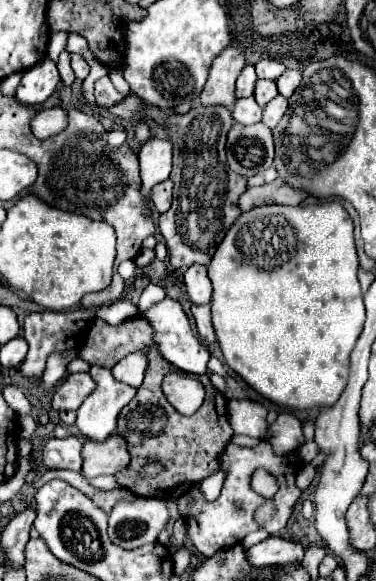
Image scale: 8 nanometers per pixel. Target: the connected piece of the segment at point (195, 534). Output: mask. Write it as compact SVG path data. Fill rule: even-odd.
M262 441L260 445L256 445L252 449L228 443L228 447L224 449L224 455L220 455L220 469L226 471L226 479L224 479L224 487L222 487L220 497L216 501L196 499L194 505L190 507L190 511L184 517L188 537L194 543L194 547L204 557L212 557L216 551L240 543L250 531L260 529L260 525L254 521L254 511L264 503L264 497L254 493L252 487L250 487L250 479L252 479L252 473L256 469L266 469L278 481L278 493L274 495L276 515L274 515L272 521L266 523L264 529L268 531L268 535L276 535L280 529L284 529L288 517L292 515L292 507L294 507L294 503L298 501L298 497L302 493L294 483L296 467L298 467L298 455L296 453L292 453L288 457L280 457L280 455L276 455L272 451L268 441Z

